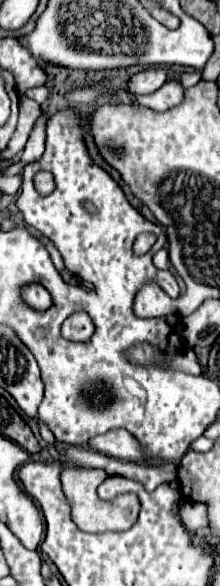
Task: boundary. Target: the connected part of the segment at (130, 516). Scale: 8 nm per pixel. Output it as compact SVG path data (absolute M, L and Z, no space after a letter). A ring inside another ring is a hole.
M66 467L66 471L62 471L62 489L64 495L70 503L72 509L72 517L74 523L88 533L100 533L100 531L126 531L128 527L134 525L134 521L138 519L138 511L140 511L140 501L136 499L136 495L120 495L116 497L112 503L110 501L102 501L96 495L98 485L108 477L106 471L102 469L80 469L80 467Z

